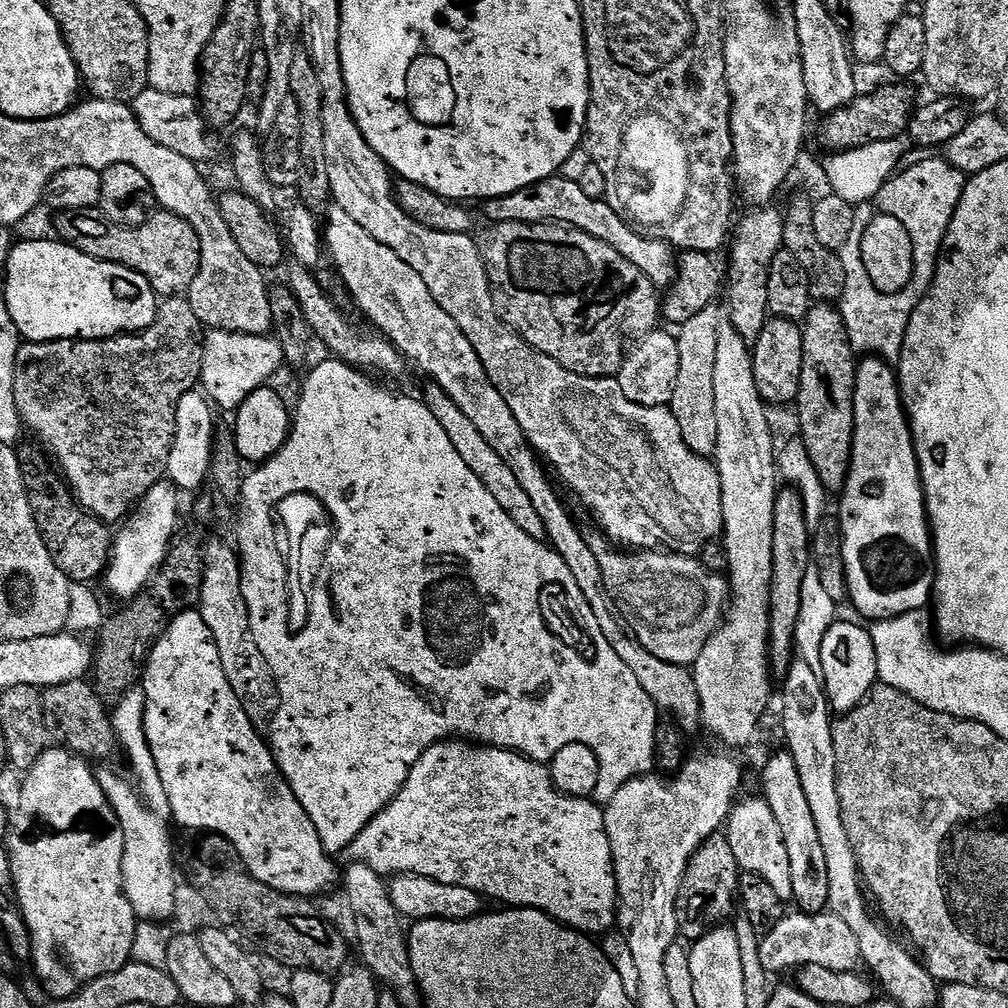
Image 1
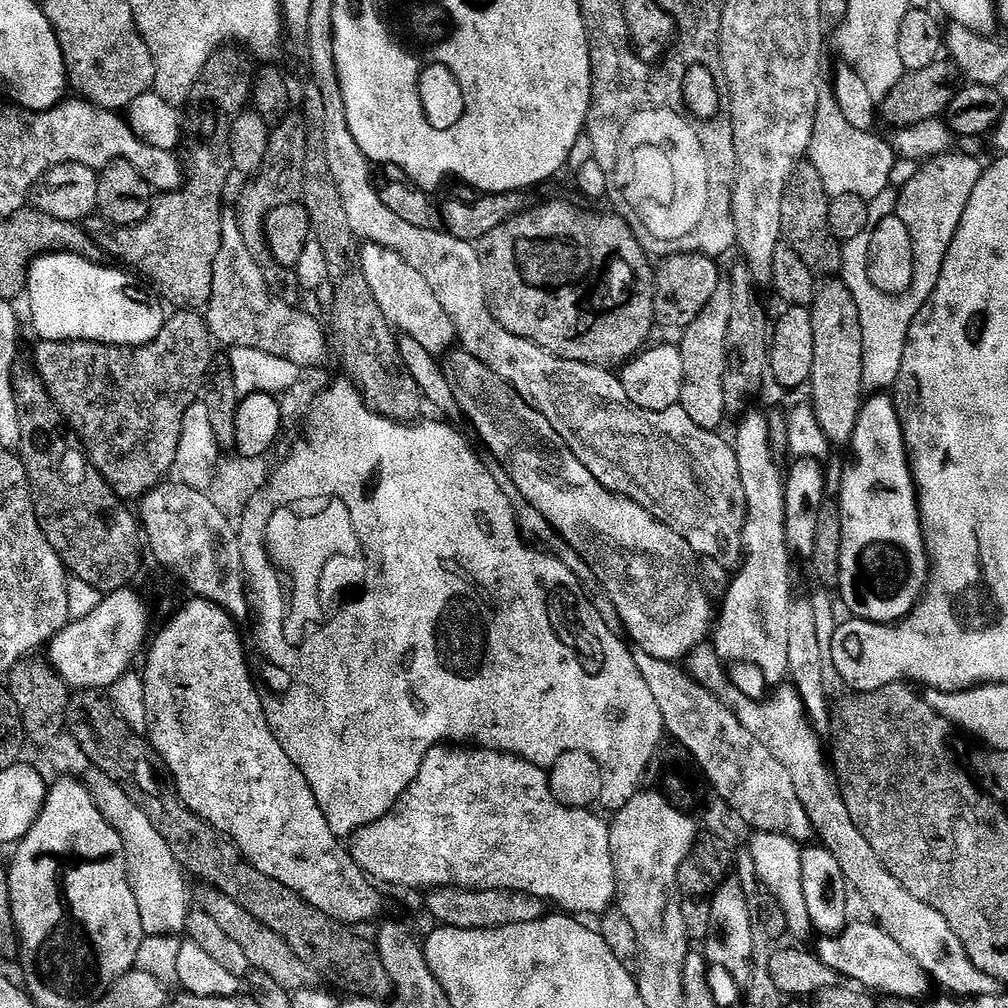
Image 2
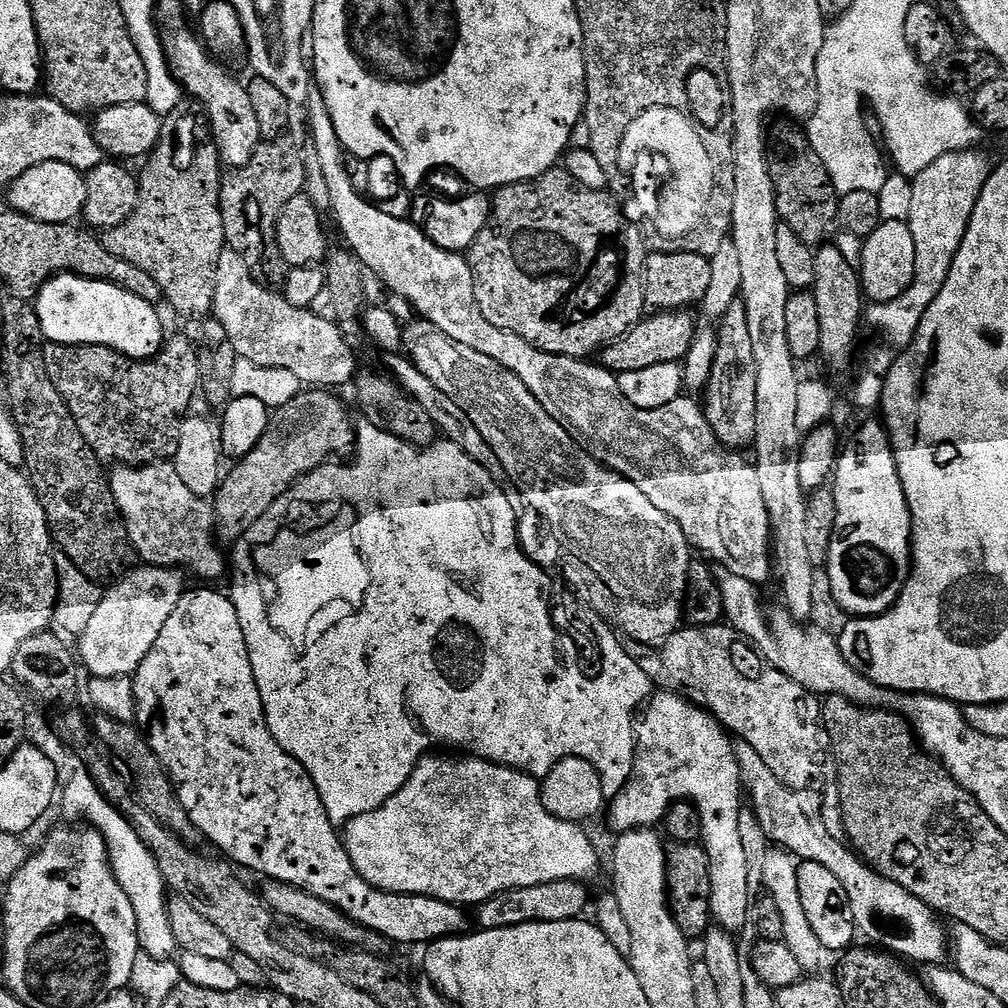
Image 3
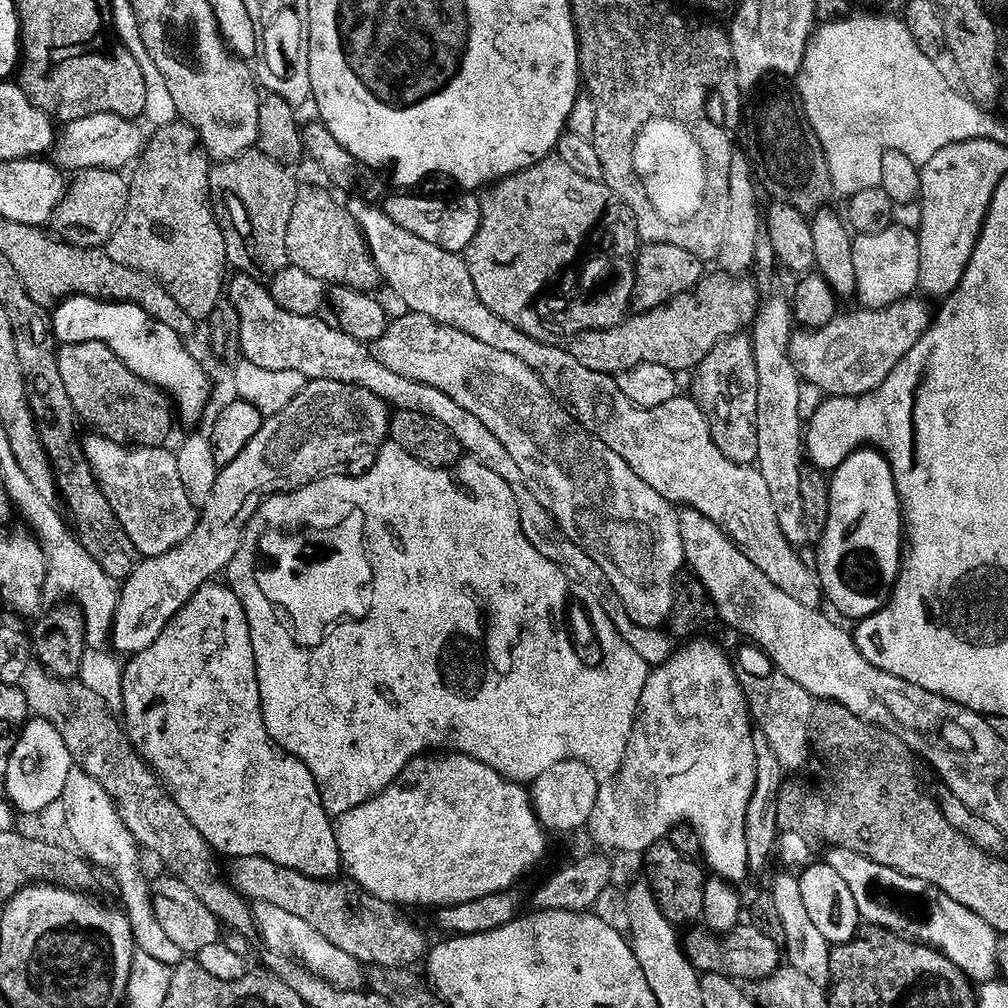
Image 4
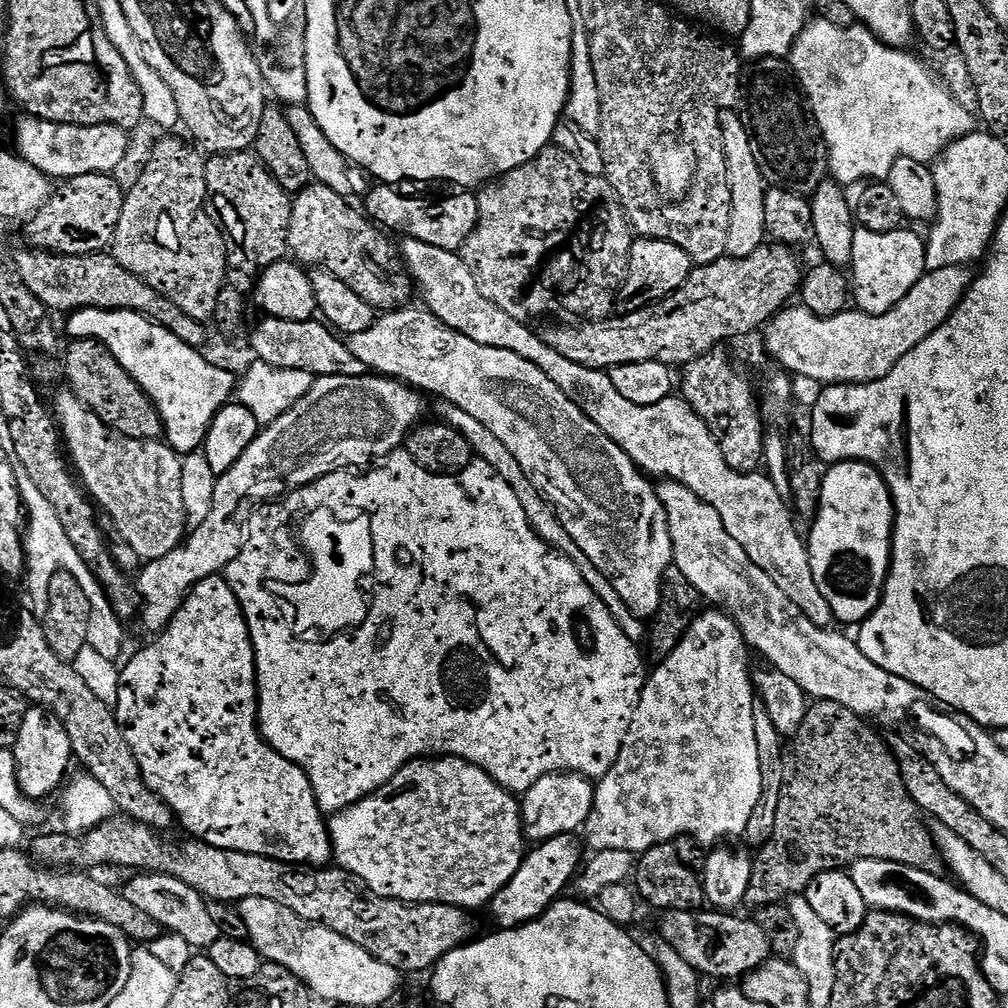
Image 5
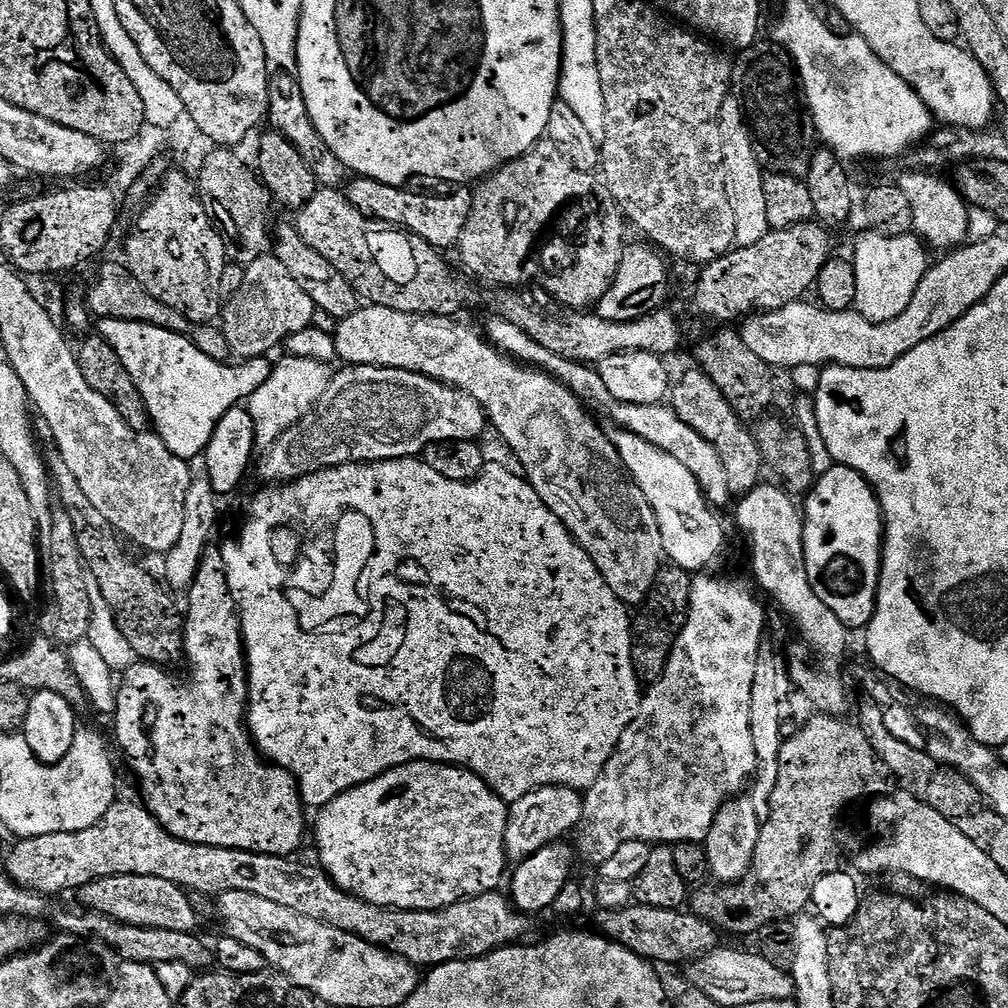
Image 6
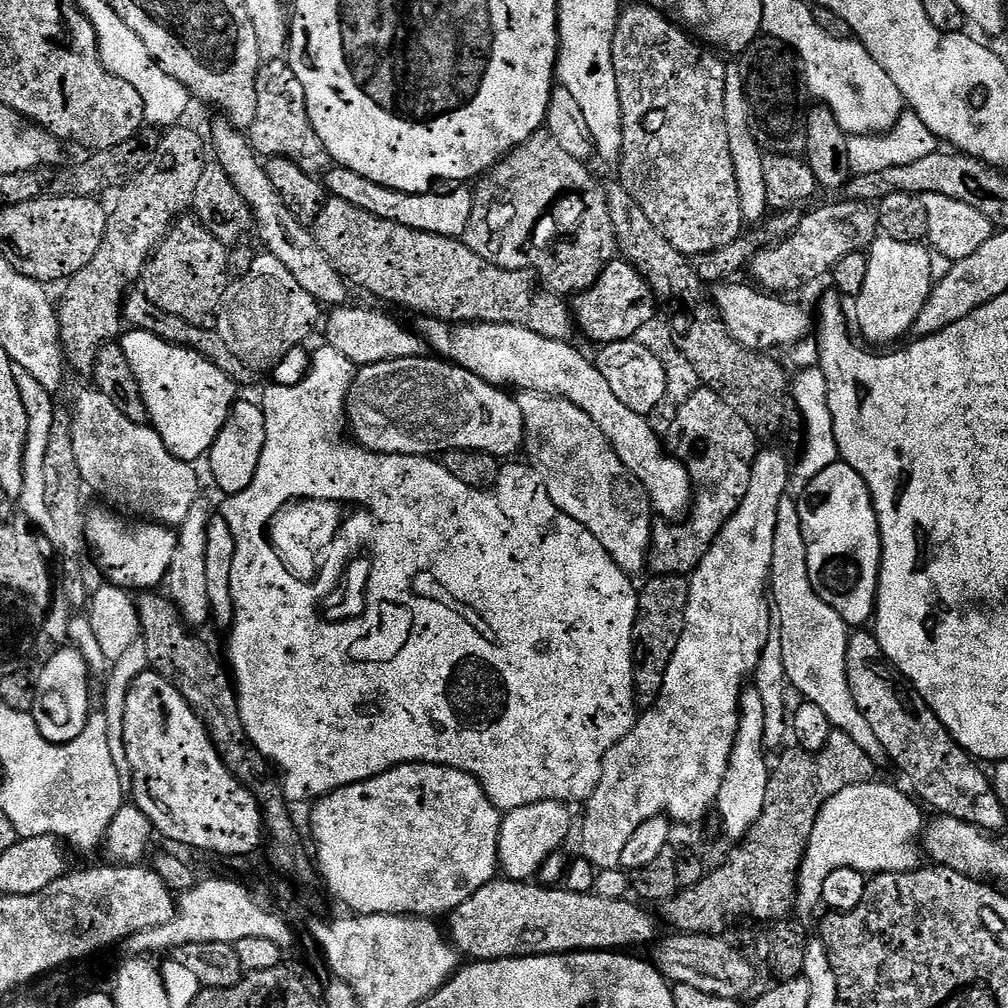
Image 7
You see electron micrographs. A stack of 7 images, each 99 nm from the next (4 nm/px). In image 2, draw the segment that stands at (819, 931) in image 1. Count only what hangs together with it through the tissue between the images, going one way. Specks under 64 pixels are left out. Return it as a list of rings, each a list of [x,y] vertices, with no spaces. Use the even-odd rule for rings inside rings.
[[[855,921],[849,923],[838,936],[821,937],[816,955],[837,975],[846,976],[869,991],[878,990],[884,993],[882,995],[895,999],[918,1000],[918,997],[932,988],[930,977],[893,938],[887,936],[875,923],[869,923]]]

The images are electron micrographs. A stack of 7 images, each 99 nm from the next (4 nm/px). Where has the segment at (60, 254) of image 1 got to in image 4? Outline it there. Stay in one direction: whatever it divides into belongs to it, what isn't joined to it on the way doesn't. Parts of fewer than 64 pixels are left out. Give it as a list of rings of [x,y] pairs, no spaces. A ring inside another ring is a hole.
[[[70,296],[55,305],[51,313],[52,335],[60,344],[102,342],[134,374],[164,389],[175,407],[188,420],[196,420],[208,404],[208,376],[188,353],[185,341],[170,326],[162,326],[146,310],[133,304],[95,300],[89,296]]]

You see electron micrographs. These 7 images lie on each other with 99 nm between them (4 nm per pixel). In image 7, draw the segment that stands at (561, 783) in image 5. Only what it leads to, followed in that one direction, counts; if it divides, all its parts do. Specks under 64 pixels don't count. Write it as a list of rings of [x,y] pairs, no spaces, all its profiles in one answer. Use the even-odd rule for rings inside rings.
[[[547,800],[546,802],[536,802],[530,806],[522,806],[518,810],[507,813],[500,821],[500,837],[498,838],[498,868],[507,879],[531,881],[537,875],[546,862],[555,852],[561,851],[565,847],[564,839],[570,831],[574,812],[568,808],[567,803],[558,800]]]

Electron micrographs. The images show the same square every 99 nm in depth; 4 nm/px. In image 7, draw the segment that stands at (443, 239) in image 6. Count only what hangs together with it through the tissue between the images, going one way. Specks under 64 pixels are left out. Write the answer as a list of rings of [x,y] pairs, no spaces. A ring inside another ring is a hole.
[[[339,166],[329,167],[322,177],[322,183],[329,197],[350,202],[350,206],[358,206],[358,210],[366,210],[366,214],[398,222],[410,230],[460,238],[470,222],[473,189],[468,186],[453,187],[456,188],[453,192],[399,192],[378,182],[370,182],[370,178],[362,178],[362,174],[354,174],[354,170]]]

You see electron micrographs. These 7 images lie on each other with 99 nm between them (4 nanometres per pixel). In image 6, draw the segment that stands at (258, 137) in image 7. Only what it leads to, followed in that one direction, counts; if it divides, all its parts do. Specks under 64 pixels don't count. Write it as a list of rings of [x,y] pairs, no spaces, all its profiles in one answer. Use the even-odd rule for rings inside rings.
[[[276,74],[269,79],[266,120],[275,131],[283,134],[296,147],[298,154],[302,154],[302,158],[306,158],[308,165],[314,169],[314,178],[319,187],[339,189],[345,183],[345,166],[338,158],[338,154],[334,154],[334,150],[330,150],[330,146],[326,146],[326,138],[322,138],[322,134],[318,134],[318,130],[310,118],[310,110],[306,110],[306,98],[302,98],[300,82],[295,75]]]

